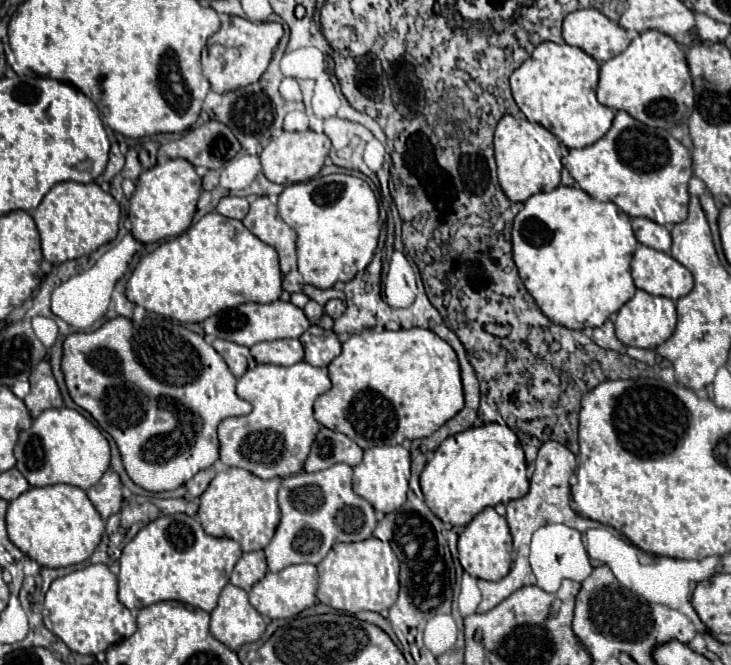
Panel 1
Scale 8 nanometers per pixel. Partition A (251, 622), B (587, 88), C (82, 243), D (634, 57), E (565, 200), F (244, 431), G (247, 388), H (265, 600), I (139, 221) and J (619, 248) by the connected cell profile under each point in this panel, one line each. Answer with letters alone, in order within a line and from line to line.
A
B
C
D
E J
F G
H
I

